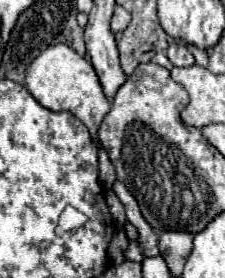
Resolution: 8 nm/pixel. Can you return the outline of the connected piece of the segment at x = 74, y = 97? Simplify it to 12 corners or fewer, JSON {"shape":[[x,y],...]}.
{"shape":[[66,44],[28,66],[26,88],[48,110],[70,110],[98,147],[105,190],[116,180],[97,134],[110,110],[92,64]]}

